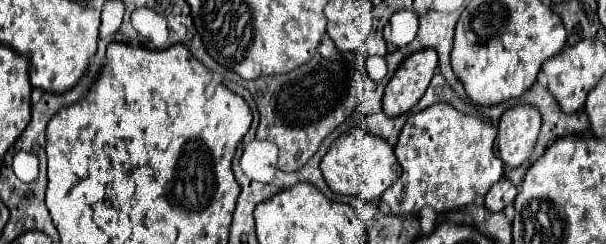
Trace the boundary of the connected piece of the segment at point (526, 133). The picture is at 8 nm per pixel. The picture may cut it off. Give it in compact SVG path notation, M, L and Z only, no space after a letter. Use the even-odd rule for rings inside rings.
M517 105L505 111L498 121L495 140L496 153L505 167L519 167L533 153L541 119L535 107Z

